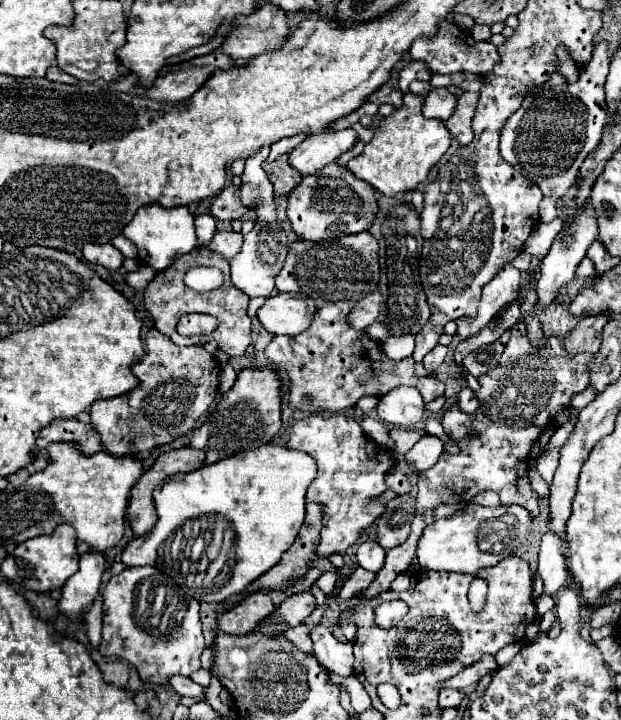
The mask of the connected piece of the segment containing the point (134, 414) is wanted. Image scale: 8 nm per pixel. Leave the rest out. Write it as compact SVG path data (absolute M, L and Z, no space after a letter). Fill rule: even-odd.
M150 328L146 334L146 354L134 372L140 378L140 388L112 400L98 400L90 408L92 426L102 438L102 444L112 454L128 454L130 450L152 450L170 444L194 428L210 404L218 396L220 362L198 346L176 346L166 334Z

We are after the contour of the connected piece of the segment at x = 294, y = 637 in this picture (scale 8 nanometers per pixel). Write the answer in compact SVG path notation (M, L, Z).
M300 624L300 626L296 626L296 628L286 630L284 638L286 638L286 640L290 640L290 642L292 642L298 650L302 650L304 654L314 656L314 650L312 650L312 640L310 640L310 630L308 630L304 624Z

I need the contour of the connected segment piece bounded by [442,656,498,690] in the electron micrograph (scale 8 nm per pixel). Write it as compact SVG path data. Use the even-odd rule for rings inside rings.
M484 656L484 660L478 660L476 664L464 668L462 672L458 672L456 676L448 678L442 682L442 688L454 688L454 690L466 690L470 686L474 686L484 674L496 670L498 664L494 660L494 656Z

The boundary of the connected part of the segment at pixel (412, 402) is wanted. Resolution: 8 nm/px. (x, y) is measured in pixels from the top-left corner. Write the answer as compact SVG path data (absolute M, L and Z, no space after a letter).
M400 386L380 396L376 414L394 426L414 426L424 420L424 400L416 388Z

